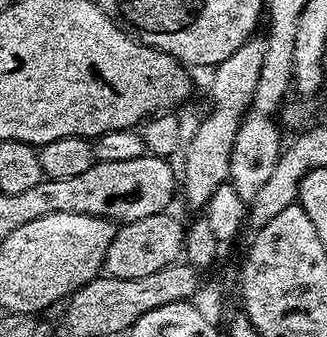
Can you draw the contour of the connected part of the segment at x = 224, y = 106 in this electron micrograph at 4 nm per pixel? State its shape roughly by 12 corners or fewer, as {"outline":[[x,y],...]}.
{"outline":[[248,39],[212,75],[213,111],[186,150],[182,191],[207,208],[229,182],[266,43]]}

